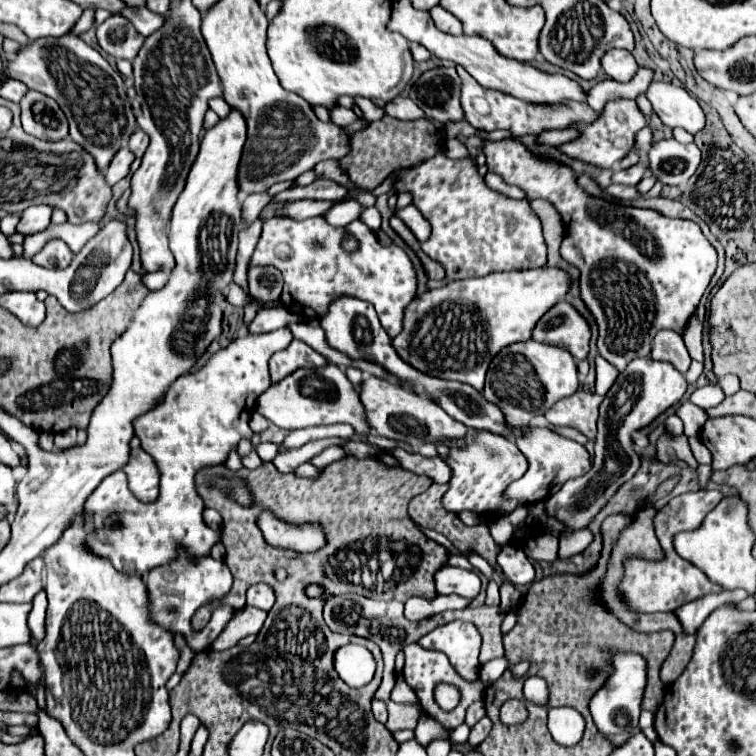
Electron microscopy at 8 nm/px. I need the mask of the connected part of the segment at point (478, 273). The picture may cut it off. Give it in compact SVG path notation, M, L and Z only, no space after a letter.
M439 153L413 169L395 171L391 177L395 195L411 193L413 205L431 223L433 233L421 249L443 265L449 281L483 277L495 271L533 269L547 263L541 223L529 201L517 201L489 189L471 157L449 159Z

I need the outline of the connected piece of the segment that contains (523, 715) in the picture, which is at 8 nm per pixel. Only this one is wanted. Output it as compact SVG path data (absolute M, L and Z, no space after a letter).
M510 699L500 709L500 719L505 725L519 724L528 717L528 711L522 701Z

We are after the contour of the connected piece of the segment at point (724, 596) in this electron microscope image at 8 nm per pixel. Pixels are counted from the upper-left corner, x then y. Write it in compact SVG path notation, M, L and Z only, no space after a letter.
M723 590L720 593L708 594L691 603L685 603L675 611L677 619L681 621L685 635L695 635L703 621L719 606L727 602L740 602L748 597L746 591Z

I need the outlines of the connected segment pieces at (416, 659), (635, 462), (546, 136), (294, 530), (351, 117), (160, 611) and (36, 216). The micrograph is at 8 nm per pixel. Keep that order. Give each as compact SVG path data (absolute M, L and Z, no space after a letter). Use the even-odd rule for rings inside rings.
M411 643L411 645L407 645L407 647L403 649L403 653L405 653L405 669L403 669L403 675L405 675L407 685L415 689L415 695L417 695L417 699L419 699L419 705L423 707L423 711L425 711L427 715L431 715L433 719L437 719L443 727L447 727L447 731L453 731L457 725L461 725L461 723L465 721L465 711L467 711L467 707L469 707L475 699L483 699L481 693L485 691L485 683L483 683L483 681L467 683L465 679L461 679L461 675L451 667L447 655L443 655L443 653L439 653L439 651L429 651L429 649L419 647L417 643ZM441 683L453 685L453 687L457 687L459 693L461 693L459 705L457 705L455 709L451 709L451 711L443 711L443 709L437 705L437 701L435 701L435 687L441 685Z
M633 359L627 371L619 373L611 391L605 395L601 403L599 415L599 433L595 439L595 461L589 473L579 479L571 479L545 501L547 515L563 521L569 529L583 529L587 527L605 501L639 469L639 457L631 443L631 433L649 425L659 413L675 405L687 389L685 377L667 361L653 361L653 359Z
M561 129L561 131L543 131L539 135L539 143L545 143L545 145L563 145L563 143L569 143L569 141L575 141L581 137L581 131L579 129Z
M263 511L257 523L265 539L275 547L307 553L307 551L317 551L319 547L325 545L325 535L319 525L301 525L301 527L289 525L275 519L271 511Z
M333 107L331 109L331 121L339 127L347 127L351 123L355 123L359 117L353 113L353 109L345 109L345 107Z
M179 555L179 559L171 559L171 563L165 563L163 567L155 567L147 573L147 595L149 595L149 611L151 621L159 623L159 627L167 627L167 631L181 633L187 641L187 645L195 651L207 651L219 633L227 627L227 623L233 619L235 609L229 605L221 605L215 609L211 621L201 633L193 633L191 629L191 615L197 607L201 607L207 601L221 599L231 589L231 571L223 561L211 559L211 555L203 555L203 559L187 559L187 555Z
M33 205L33 207L27 207L21 213L21 221L17 225L17 233L27 237L27 235L35 235L35 233L45 231L49 227L51 211L53 211L53 207L49 207L49 205Z

